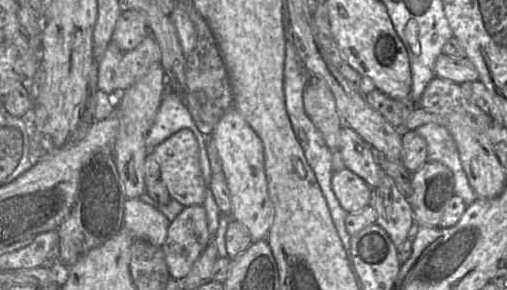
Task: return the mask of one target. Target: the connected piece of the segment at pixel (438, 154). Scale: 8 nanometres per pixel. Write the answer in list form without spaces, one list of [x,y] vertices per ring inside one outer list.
[[[428,123],[414,129],[426,142],[428,159],[458,171],[461,166],[457,146],[448,130],[439,124]]]

